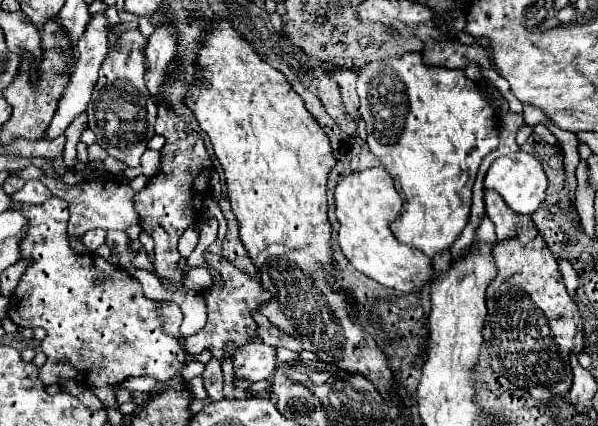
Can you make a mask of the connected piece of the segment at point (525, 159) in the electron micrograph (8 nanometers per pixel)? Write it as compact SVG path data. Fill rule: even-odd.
M519 150L513 154L501 156L491 164L491 168L485 174L485 188L499 192L503 196L503 200L509 204L509 208L515 210L517 214L533 214L545 200L547 176L545 176L541 162L535 156Z

